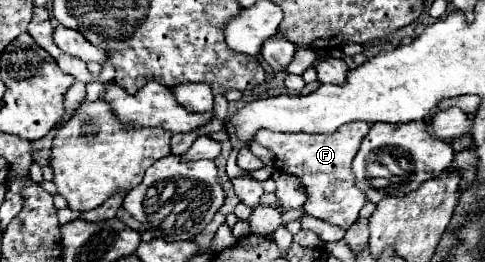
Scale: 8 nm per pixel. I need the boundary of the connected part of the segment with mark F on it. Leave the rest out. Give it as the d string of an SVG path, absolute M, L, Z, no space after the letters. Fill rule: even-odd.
M350 122L350 124L340 126L332 134L272 132L272 130L262 128L256 132L254 142L274 152L276 156L274 164L278 170L292 174L302 182L308 194L308 200L304 204L306 214L326 220L330 224L336 224L342 230L348 230L356 222L362 206L366 204L364 192L356 188L354 178L352 178L352 158L356 156L368 130L370 130L368 122Z

